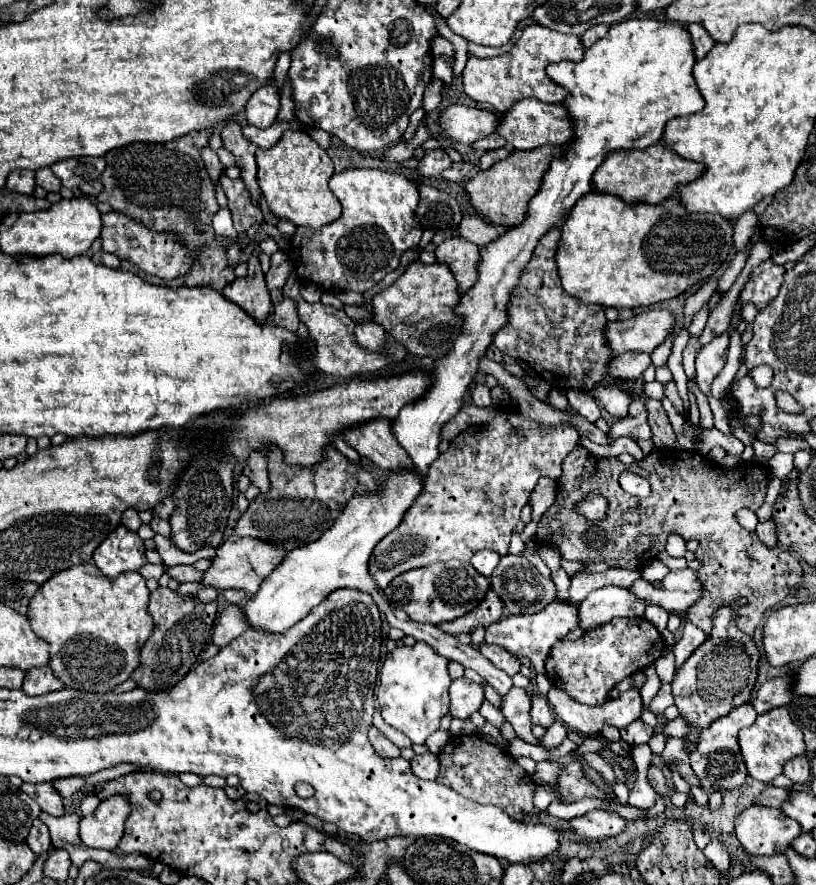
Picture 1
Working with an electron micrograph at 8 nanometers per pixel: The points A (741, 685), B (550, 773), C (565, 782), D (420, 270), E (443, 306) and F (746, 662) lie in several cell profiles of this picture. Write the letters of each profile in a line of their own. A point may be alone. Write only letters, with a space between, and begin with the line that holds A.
A F
B
C
D E

